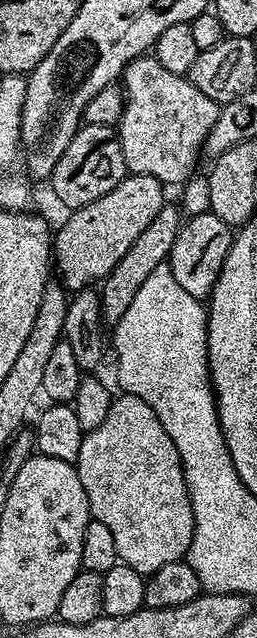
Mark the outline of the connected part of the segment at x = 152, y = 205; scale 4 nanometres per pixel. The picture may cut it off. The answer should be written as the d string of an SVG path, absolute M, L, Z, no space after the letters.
M126 174L125 178L119 181L119 185L115 185L115 189L111 189L111 193L103 193L103 197L76 208L70 214L73 216L58 231L56 228L55 238L51 243L51 259L55 264L56 274L57 271L61 274L60 282L74 293L85 288L92 288L105 280L111 273L111 269L115 269L115 265L119 265L123 253L127 253L127 249L131 249L131 245L135 245L135 241L142 235L143 229L147 229L147 225L151 225L151 221L155 221L159 209L167 206L165 191L167 191L166 184L160 183L155 177Z

